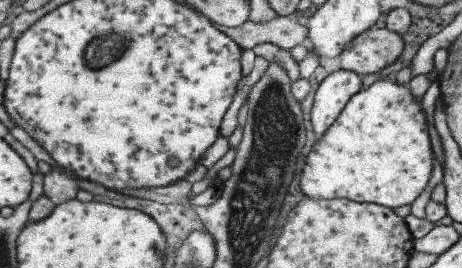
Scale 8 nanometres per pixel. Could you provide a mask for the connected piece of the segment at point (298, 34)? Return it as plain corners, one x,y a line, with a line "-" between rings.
278,16
265,22
255,24
248,19
239,24
239,28
223,30
242,50
252,49
257,44
272,43
279,48
289,50
297,44
305,45
307,28
301,26
292,16

